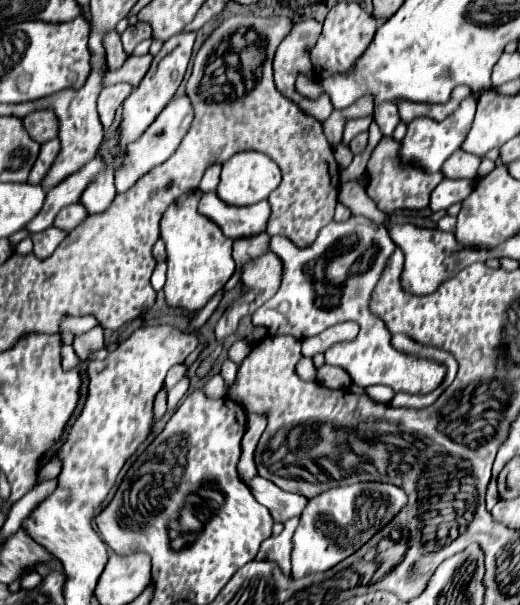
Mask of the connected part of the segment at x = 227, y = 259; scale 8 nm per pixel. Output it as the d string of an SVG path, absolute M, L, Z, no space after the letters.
M200 189L186 191L178 197L162 215L160 221L160 237L166 243L166 263L168 263L168 279L164 285L166 303L170 307L184 307L186 311L200 311L208 299L226 285L226 281L234 273L232 259L232 239L224 237L222 229L198 213L198 203L202 199Z

